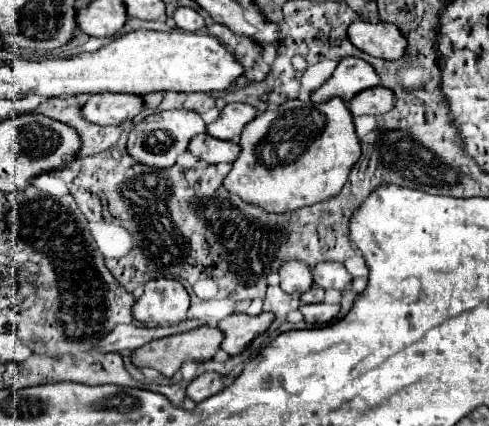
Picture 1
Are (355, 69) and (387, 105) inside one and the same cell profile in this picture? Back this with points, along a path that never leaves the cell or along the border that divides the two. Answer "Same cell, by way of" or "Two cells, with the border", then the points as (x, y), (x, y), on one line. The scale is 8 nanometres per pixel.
Two cells, with the border (348, 104), (357, 93), (380, 84)

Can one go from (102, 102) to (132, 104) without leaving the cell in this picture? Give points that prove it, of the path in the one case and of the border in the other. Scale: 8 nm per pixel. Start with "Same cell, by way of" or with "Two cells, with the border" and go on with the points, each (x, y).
Same cell, by way of (117, 100)

